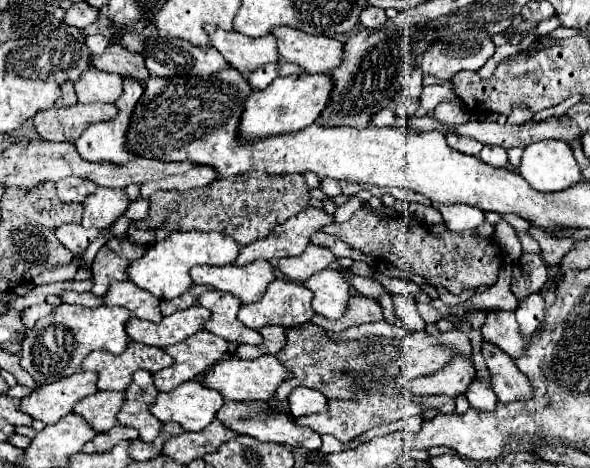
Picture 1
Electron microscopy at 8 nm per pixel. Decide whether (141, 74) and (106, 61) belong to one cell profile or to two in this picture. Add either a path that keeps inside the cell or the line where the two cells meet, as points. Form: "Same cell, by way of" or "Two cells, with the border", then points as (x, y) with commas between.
Same cell, by way of (124, 65)

